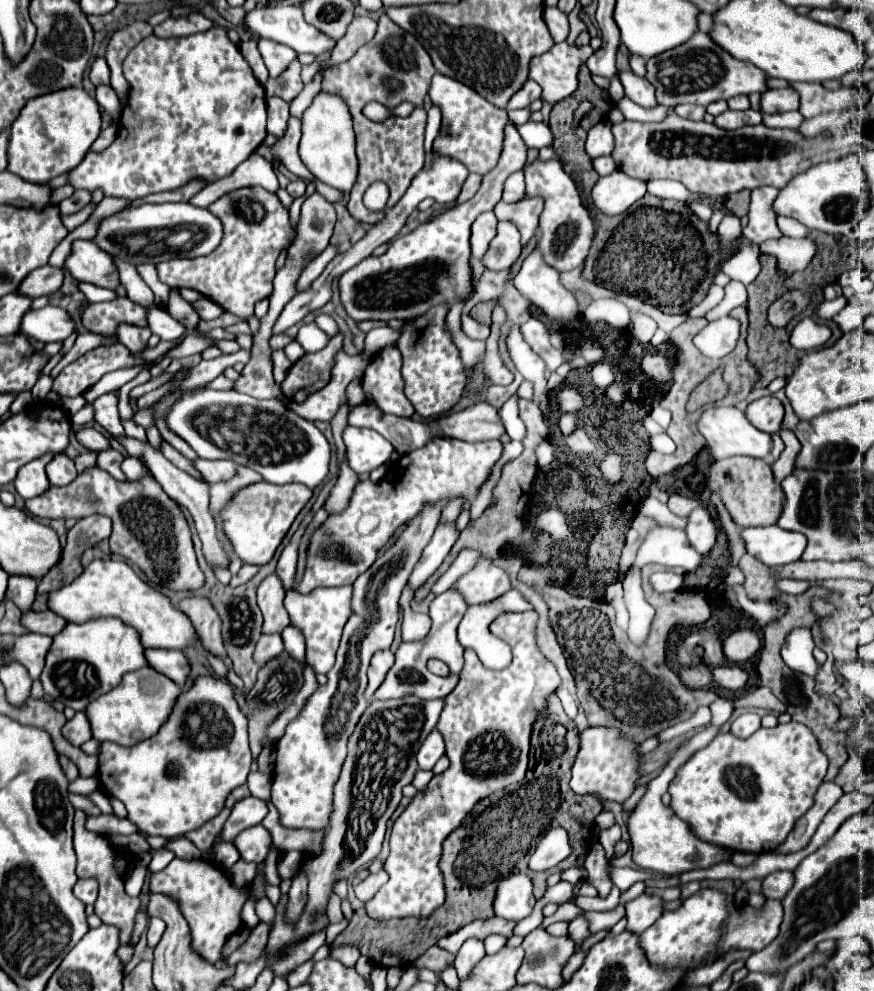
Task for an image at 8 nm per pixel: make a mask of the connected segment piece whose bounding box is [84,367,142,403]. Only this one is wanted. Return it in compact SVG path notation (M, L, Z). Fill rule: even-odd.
M130 367L130 369L122 369L122 371L108 373L100 383L96 383L92 389L88 389L84 393L86 403L92 403L98 395L104 395L104 393L110 393L110 391L120 389L122 385L126 385L128 381L132 381L140 371L142 371L142 367Z

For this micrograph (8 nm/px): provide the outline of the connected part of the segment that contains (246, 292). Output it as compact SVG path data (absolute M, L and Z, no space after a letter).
M248 187L226 193L208 207L224 225L224 239L216 251L206 257L178 257L158 263L160 281L168 287L190 287L218 303L224 311L248 319L254 315L254 303L270 295L274 265L282 249L286 249L296 231L290 225L288 211L278 197L260 187Z

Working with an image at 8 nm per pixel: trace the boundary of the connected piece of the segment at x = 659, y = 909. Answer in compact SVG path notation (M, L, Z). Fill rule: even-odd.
M642 893L636 899L628 901L624 907L626 907L628 929L640 935L664 913L664 899L658 895Z

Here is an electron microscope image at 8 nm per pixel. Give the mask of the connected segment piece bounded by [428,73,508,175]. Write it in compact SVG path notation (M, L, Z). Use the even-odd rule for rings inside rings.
M436 73L432 77L432 85L430 85L428 93L432 97L432 103L440 105L440 109L442 109L442 125L446 125L446 129L448 129L448 127L460 123L460 127L462 127L460 135L456 135L456 137L442 133L434 141L436 151L462 161L470 173L486 175L488 171L492 171L496 167L496 161L500 159L500 149L504 145L504 125L508 121L506 111L484 101L484 97L480 97L476 91L462 85L460 81L454 81L440 73Z

